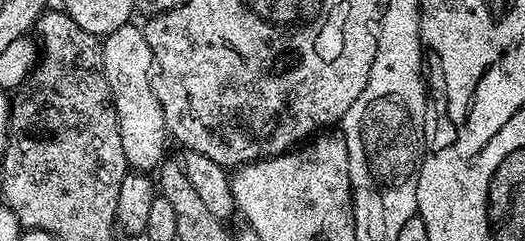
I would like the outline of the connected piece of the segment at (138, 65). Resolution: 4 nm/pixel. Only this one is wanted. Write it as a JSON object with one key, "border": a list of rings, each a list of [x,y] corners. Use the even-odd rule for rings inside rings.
{"border":[[[128,24],[106,35],[102,43],[103,71],[111,89],[111,101],[119,117],[121,148],[125,148],[127,165],[135,172],[154,171],[164,161],[163,152],[169,143],[169,135],[161,104],[157,104],[157,96],[151,87],[153,67],[147,37],[138,25],[135,27],[135,24]]]}

